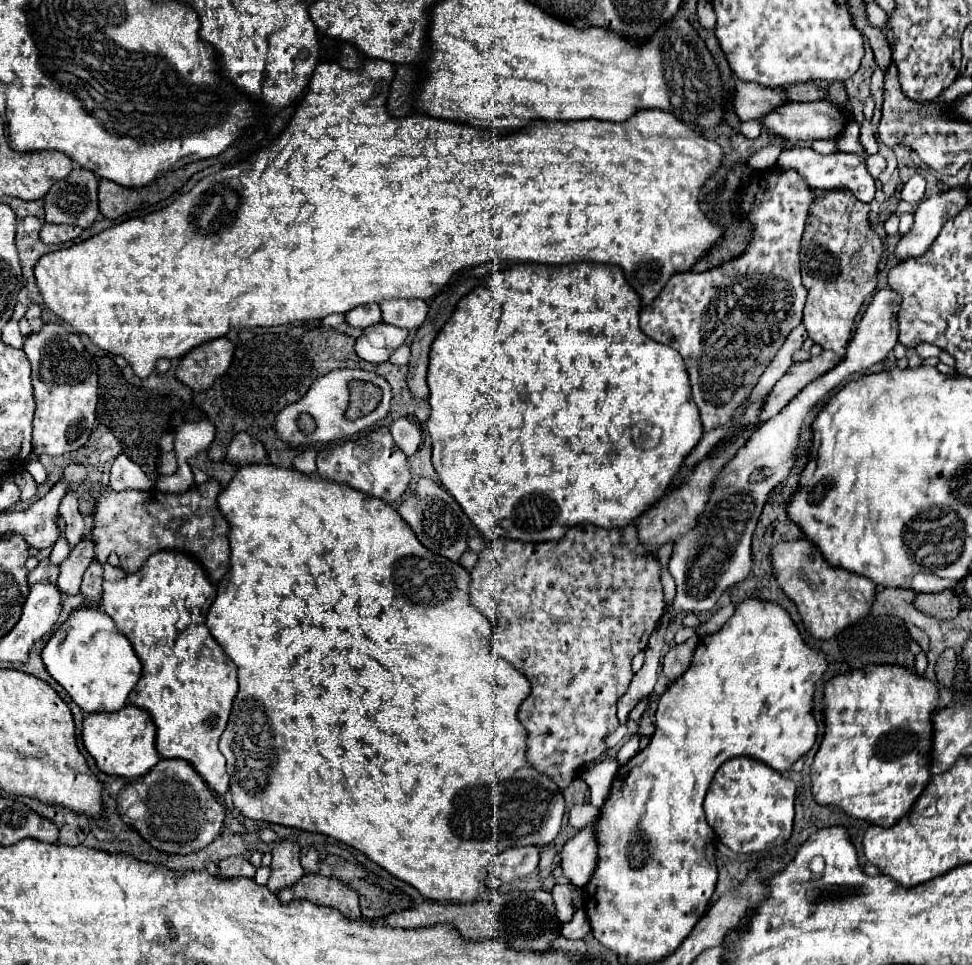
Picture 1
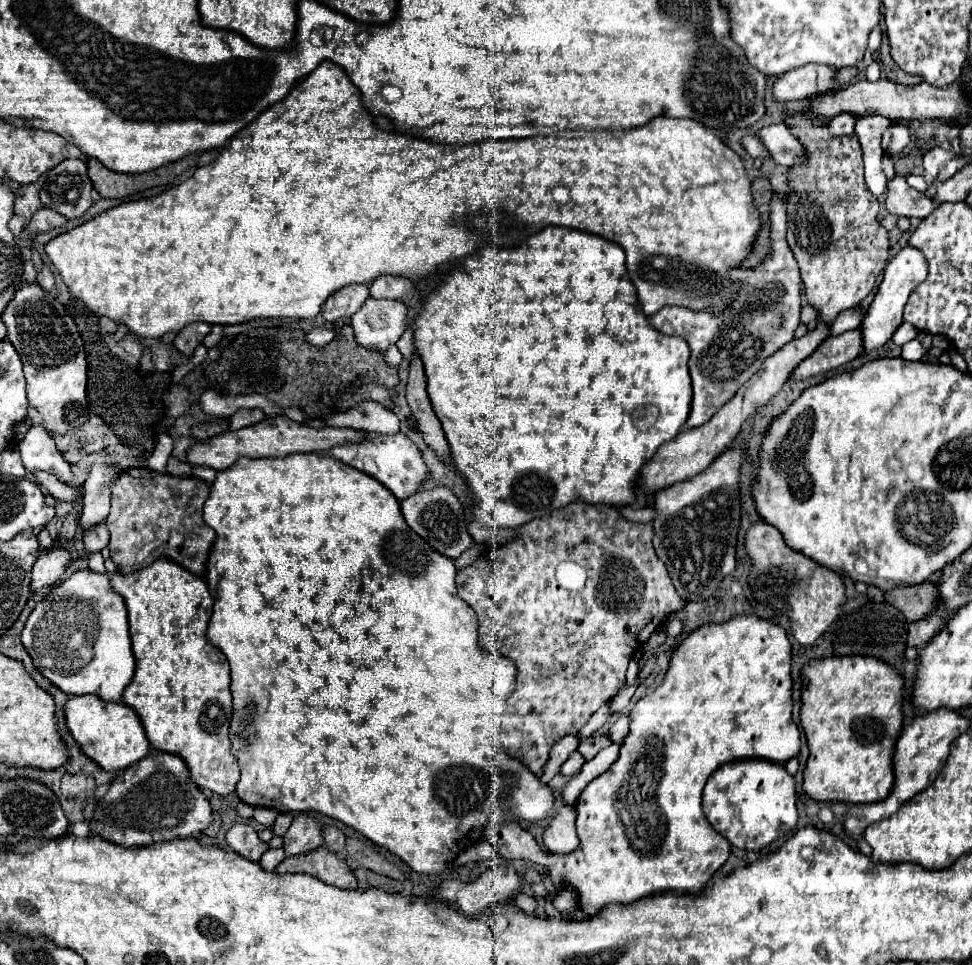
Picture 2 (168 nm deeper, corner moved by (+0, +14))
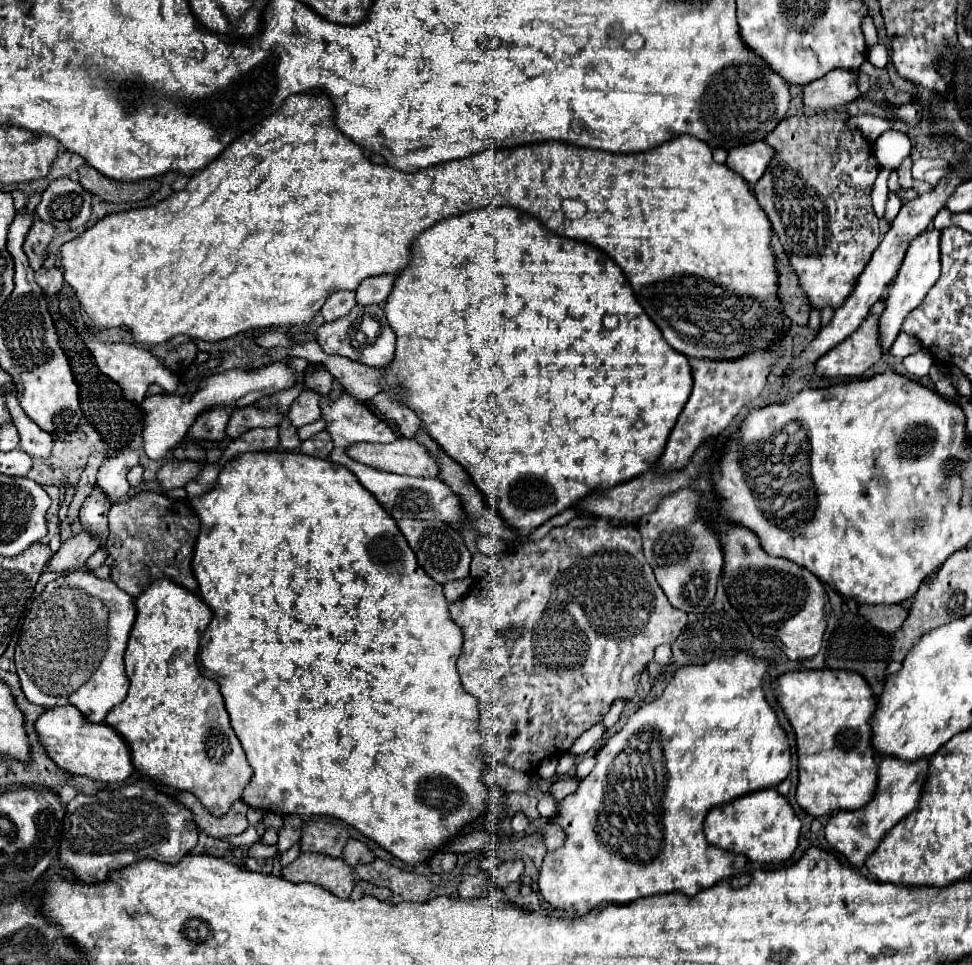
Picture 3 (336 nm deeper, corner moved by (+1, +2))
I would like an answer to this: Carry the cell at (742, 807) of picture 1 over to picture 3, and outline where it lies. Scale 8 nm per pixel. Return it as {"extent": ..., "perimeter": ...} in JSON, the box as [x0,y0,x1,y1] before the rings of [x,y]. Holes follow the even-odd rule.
{"extent":[704,788,800,864],"perimeter":[[[768,788],[766,792],[754,792],[754,796],[742,796],[734,800],[734,804],[710,810],[704,822],[704,832],[708,842],[722,850],[744,854],[750,862],[778,864],[794,854],[800,838],[800,820],[788,800],[774,788]]]}

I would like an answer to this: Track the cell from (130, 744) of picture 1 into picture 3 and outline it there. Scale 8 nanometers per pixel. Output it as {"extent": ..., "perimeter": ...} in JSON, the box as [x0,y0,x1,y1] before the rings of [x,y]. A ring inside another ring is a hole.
{"extent":[36,706,132,784],"perimeter":[[[62,706],[46,710],[36,722],[36,732],[46,754],[56,762],[58,768],[74,776],[86,776],[92,780],[116,784],[124,782],[132,774],[132,758],[126,742],[108,724],[90,724],[78,708]]]}

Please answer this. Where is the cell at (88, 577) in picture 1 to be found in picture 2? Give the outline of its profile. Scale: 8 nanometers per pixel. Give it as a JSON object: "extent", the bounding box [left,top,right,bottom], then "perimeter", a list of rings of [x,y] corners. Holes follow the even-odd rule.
{"extent":[83,522,109,554],"perimeter":[[[105,522],[99,524],[99,528],[91,528],[91,532],[87,532],[87,536],[83,536],[83,544],[85,544],[87,554],[101,552],[107,546],[107,540],[109,540],[109,532],[107,532]]]}

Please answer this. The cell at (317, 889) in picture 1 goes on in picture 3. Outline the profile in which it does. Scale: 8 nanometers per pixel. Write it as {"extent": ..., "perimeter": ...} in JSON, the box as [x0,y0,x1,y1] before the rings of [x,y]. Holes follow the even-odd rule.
{"extent":[282,852,356,898],"perimeter":[[[302,852],[292,864],[284,866],[282,878],[290,882],[314,882],[338,898],[348,898],[356,882],[352,868],[344,860],[312,852]]]}

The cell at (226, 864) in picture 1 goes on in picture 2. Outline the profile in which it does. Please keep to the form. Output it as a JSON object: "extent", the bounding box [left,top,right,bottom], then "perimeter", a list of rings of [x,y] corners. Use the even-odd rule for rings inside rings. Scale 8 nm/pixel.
{"extent":[225,822,269,862],"perimeter":[[[241,822],[241,824],[235,824],[227,834],[225,834],[225,842],[227,846],[237,852],[239,856],[251,860],[251,862],[259,862],[261,854],[269,848],[265,842],[259,840],[257,832],[253,830],[253,826]]]}

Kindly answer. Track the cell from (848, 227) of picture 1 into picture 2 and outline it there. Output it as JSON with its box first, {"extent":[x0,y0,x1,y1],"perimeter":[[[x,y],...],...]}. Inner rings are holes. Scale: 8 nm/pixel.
{"extent":[785,114,889,324],"perimeter":[[[805,114],[785,116],[785,124],[807,148],[807,164],[799,164],[799,168],[791,168],[789,172],[791,192],[787,192],[787,240],[801,270],[807,302],[819,312],[821,322],[833,324],[839,312],[855,308],[871,292],[879,272],[885,268],[889,258],[889,234],[877,222],[879,204],[863,180],[863,160],[857,136],[851,134],[835,138],[827,132],[825,124]]]}

